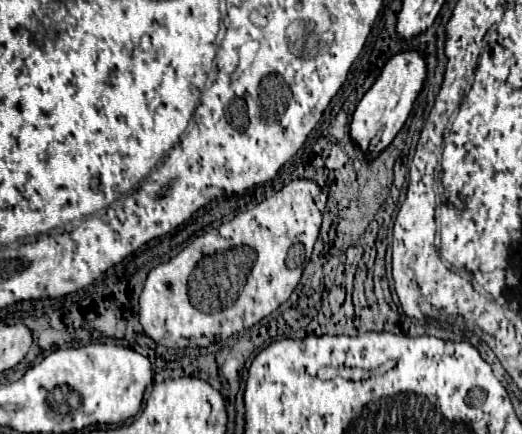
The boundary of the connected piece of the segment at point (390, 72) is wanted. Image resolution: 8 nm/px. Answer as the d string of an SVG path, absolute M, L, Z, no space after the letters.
M402 50L386 60L378 78L358 102L350 126L352 140L360 146L362 152L366 152L368 158L378 156L400 132L400 128L404 126L406 118L412 112L418 94L424 88L424 80L426 80L426 58L418 50Z

